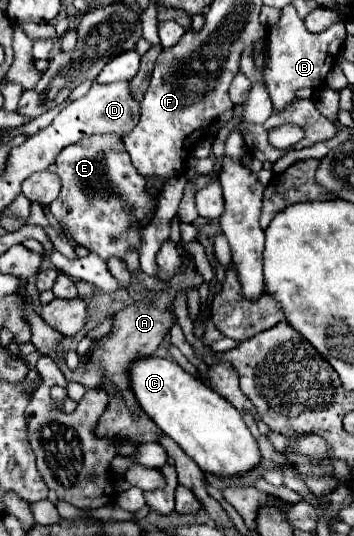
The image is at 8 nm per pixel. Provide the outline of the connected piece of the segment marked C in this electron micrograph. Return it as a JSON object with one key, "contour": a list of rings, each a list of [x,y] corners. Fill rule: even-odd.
{"contour":[[[160,356],[138,358],[128,366],[128,382],[138,406],[148,414],[148,418],[178,442],[202,470],[234,476],[258,464],[260,450],[256,438],[244,424],[240,412],[212,388],[204,386],[200,378],[184,372],[176,362]]]}

